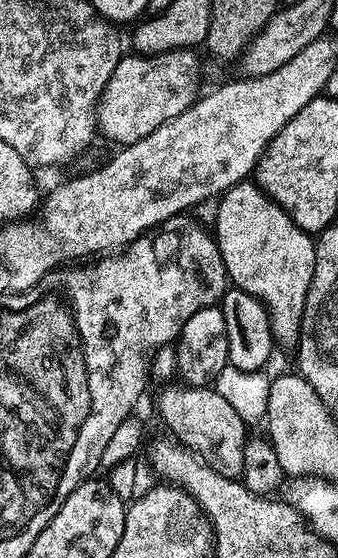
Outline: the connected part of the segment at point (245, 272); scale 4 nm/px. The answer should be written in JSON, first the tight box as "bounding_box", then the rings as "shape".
{"bounding_box":[213,180,315,347],"shape":[[[251,180],[238,182],[236,186],[230,186],[221,195],[213,210],[214,222],[213,238],[218,242],[219,251],[225,260],[228,279],[238,289],[249,292],[263,302],[271,321],[276,347],[298,347],[299,334],[303,331],[303,313],[309,296],[309,284],[313,280],[315,271],[315,242],[312,235],[301,229],[263,189]]]}

